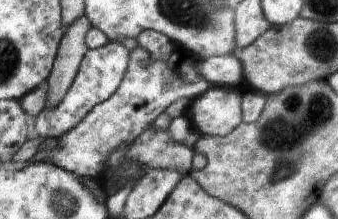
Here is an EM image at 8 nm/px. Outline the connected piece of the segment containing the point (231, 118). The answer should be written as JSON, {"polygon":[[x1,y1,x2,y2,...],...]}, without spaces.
{"polygon":[[213,87,193,100,188,113,202,136,225,137,242,123,242,94]]}

